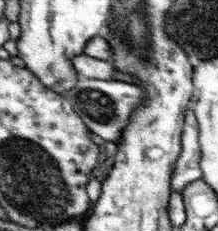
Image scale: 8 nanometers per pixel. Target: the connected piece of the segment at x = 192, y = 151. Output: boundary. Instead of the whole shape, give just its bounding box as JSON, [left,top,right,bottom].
[171,109,202,193]

